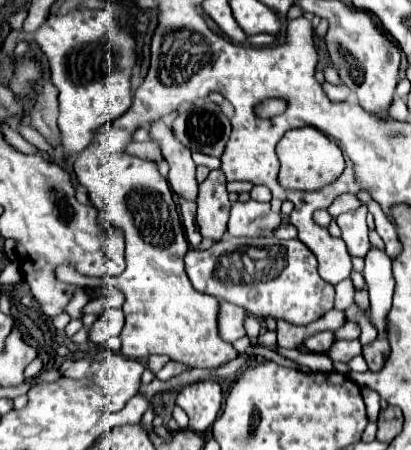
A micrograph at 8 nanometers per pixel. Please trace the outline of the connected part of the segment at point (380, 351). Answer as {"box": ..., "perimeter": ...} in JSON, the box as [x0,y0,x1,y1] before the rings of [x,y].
{"box":[361,336,389,370],"perimeter":[[[379,336],[371,344],[365,344],[363,350],[361,350],[369,370],[379,370],[383,366],[383,362],[385,362],[387,352],[389,352],[389,344],[385,342],[385,336]]]}

